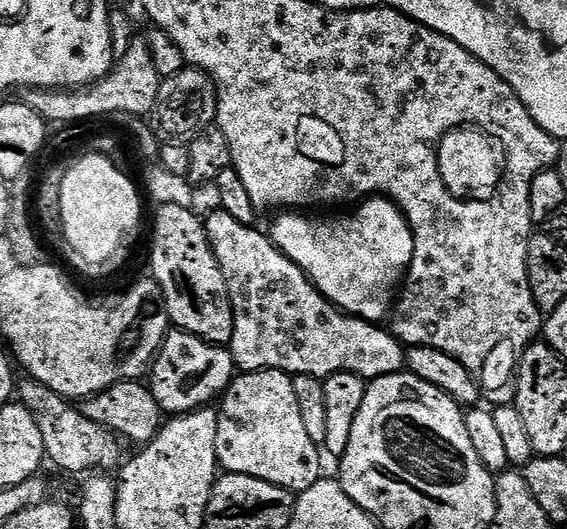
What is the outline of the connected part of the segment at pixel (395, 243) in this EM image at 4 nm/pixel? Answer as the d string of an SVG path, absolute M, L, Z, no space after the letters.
M374 195L362 200L354 209L357 210L346 217L333 217L330 221L321 222L313 217L304 217L301 211L282 212L274 216L277 218L273 221L271 240L281 254L294 261L309 276L310 283L342 313L381 323L384 317L386 320L390 316L395 305L395 294L408 274L413 255L413 229L400 207L388 196Z

